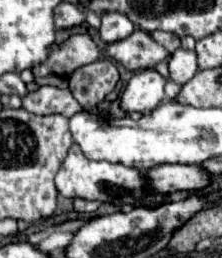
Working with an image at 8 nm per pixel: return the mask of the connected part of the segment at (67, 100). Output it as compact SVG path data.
M39 87L31 93L27 93L23 99L23 107L35 115L65 115L73 117L81 111L81 105L75 101L69 89L59 87Z

